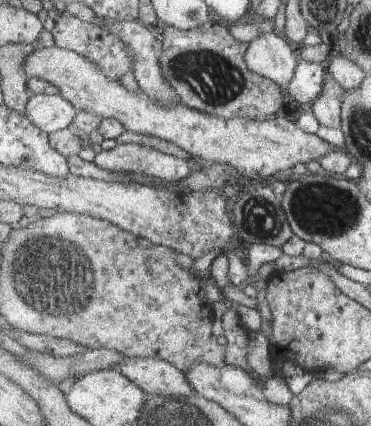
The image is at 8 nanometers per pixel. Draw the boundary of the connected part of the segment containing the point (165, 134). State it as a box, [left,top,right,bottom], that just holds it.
[24,45,335,183]

